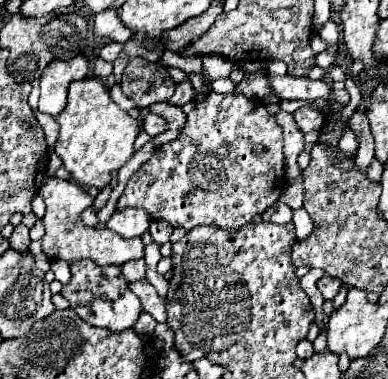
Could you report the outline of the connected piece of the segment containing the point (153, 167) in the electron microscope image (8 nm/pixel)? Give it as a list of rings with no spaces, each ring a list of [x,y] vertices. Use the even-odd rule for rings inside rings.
[[[210,91],[206,99],[198,103],[192,113],[188,113],[182,135],[176,141],[158,147],[154,155],[130,177],[116,207],[144,209],[152,219],[162,219],[172,227],[194,229],[198,225],[216,223],[220,227],[240,229],[250,223],[254,215],[262,215],[268,207],[272,207],[282,195],[282,189],[286,187],[282,145],[282,127],[276,123],[274,115],[268,113],[260,99],[248,99],[234,93],[220,95]],[[256,145],[264,147],[262,155],[254,153]]]

